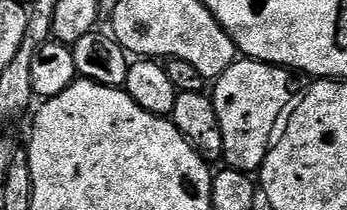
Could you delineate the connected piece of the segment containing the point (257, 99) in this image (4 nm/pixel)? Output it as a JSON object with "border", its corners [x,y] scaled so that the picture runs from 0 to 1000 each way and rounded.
{"border":[[[680,276],[648,348],[617,381],[614,467],[625,519],[625,576],[637,595],[637,652],[648,671],[643,757],[651,790],[715,824],[744,819],[764,748],[790,710],[787,643],[816,529],[836,514],[833,424],[841,343],[790,300],[758,300],[746,281]]]}

